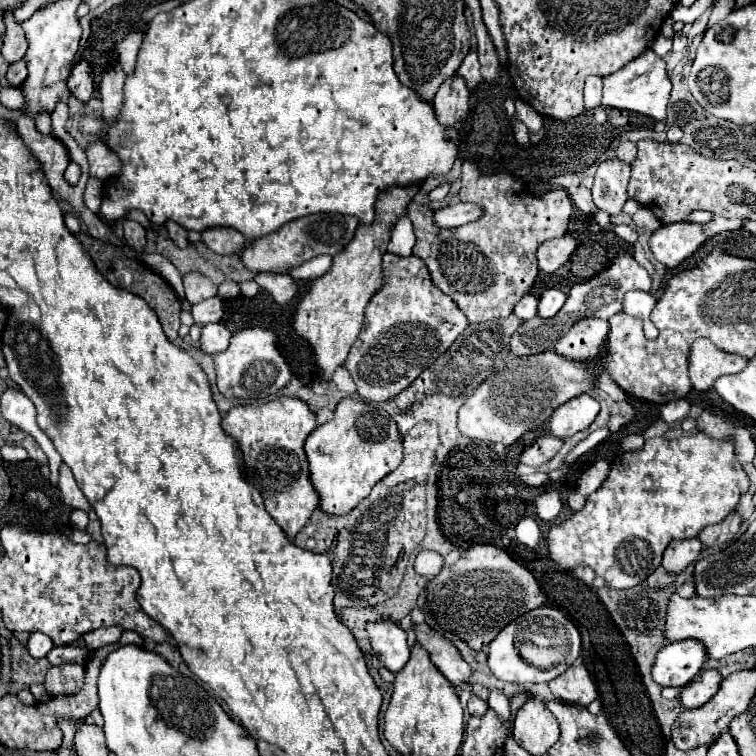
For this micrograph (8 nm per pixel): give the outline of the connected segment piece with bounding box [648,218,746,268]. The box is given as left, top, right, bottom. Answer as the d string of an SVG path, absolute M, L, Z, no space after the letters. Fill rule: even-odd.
M716 218L706 224L694 224L694 222L674 222L660 226L648 240L650 250L658 262L662 262L668 268L676 268L680 262L684 262L692 252L696 252L702 242L712 238L716 232L722 230L740 230L744 218Z

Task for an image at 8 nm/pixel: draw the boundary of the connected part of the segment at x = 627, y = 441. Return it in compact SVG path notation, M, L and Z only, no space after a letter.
M626 436L622 442L620 442L620 446L622 446L622 450L624 452L632 452L632 450L640 450L642 446L644 446L644 438L642 436Z

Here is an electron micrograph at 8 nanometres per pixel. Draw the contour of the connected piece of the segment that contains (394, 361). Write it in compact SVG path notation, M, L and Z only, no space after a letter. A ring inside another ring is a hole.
M388 252L384 254L382 270L386 286L368 302L364 328L344 362L358 394L366 402L388 402L396 398L422 374L422 370L430 368L468 326L462 310L450 296L434 286L422 258L404 258Z

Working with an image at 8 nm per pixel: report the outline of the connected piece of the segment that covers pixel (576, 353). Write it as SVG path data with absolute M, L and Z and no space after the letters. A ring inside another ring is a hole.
M582 318L556 342L556 352L562 356L570 356L570 360L596 360L604 354L608 330L610 326L606 320Z

